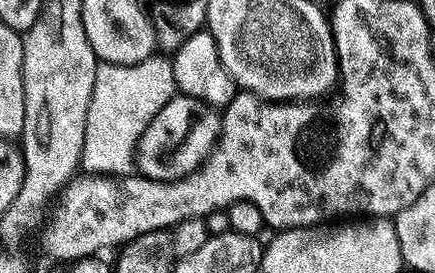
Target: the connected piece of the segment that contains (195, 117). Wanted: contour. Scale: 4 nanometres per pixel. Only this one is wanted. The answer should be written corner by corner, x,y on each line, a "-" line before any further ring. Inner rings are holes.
176,95
153,115
145,131
139,136
139,144
133,156
139,164
138,172
154,181
180,181
202,165
215,142
219,140
221,113
214,105
184,95

